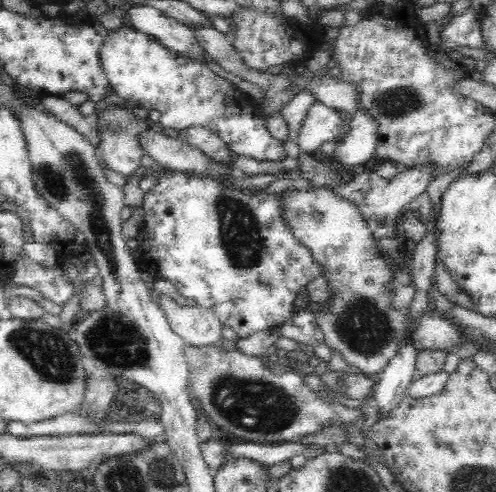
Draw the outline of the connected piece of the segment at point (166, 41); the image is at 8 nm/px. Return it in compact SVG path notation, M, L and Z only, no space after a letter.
M138 3L130 8L129 14L134 29L153 36L168 52L182 58L208 64L208 56L191 25L185 25L160 10Z

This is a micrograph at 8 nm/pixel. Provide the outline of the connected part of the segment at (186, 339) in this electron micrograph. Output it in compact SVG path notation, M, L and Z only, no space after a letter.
M162 293L154 300L169 329L184 343L203 347L222 341L222 324L211 309L180 306L172 296Z

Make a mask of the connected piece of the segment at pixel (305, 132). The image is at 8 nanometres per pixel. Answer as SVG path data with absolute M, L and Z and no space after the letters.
M314 101L305 112L295 134L300 152L314 156L326 142L338 140L342 136L345 124L340 111Z

